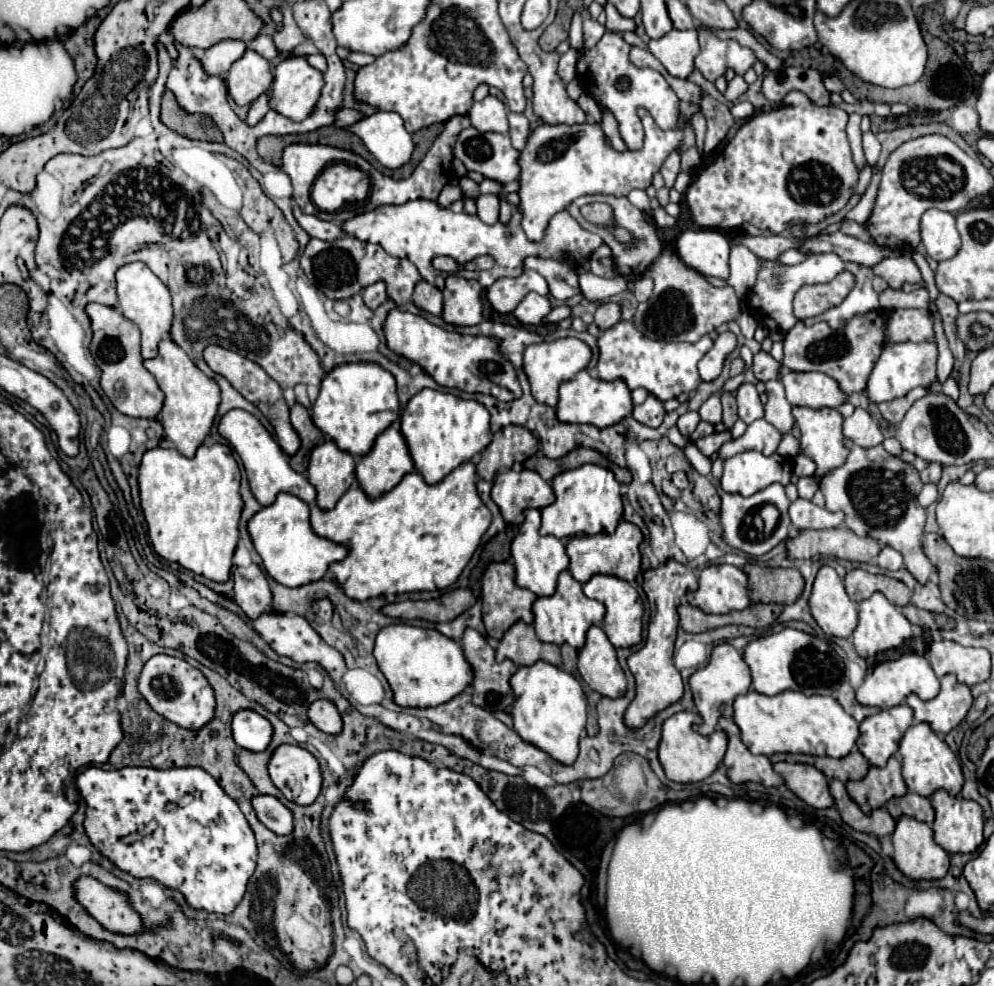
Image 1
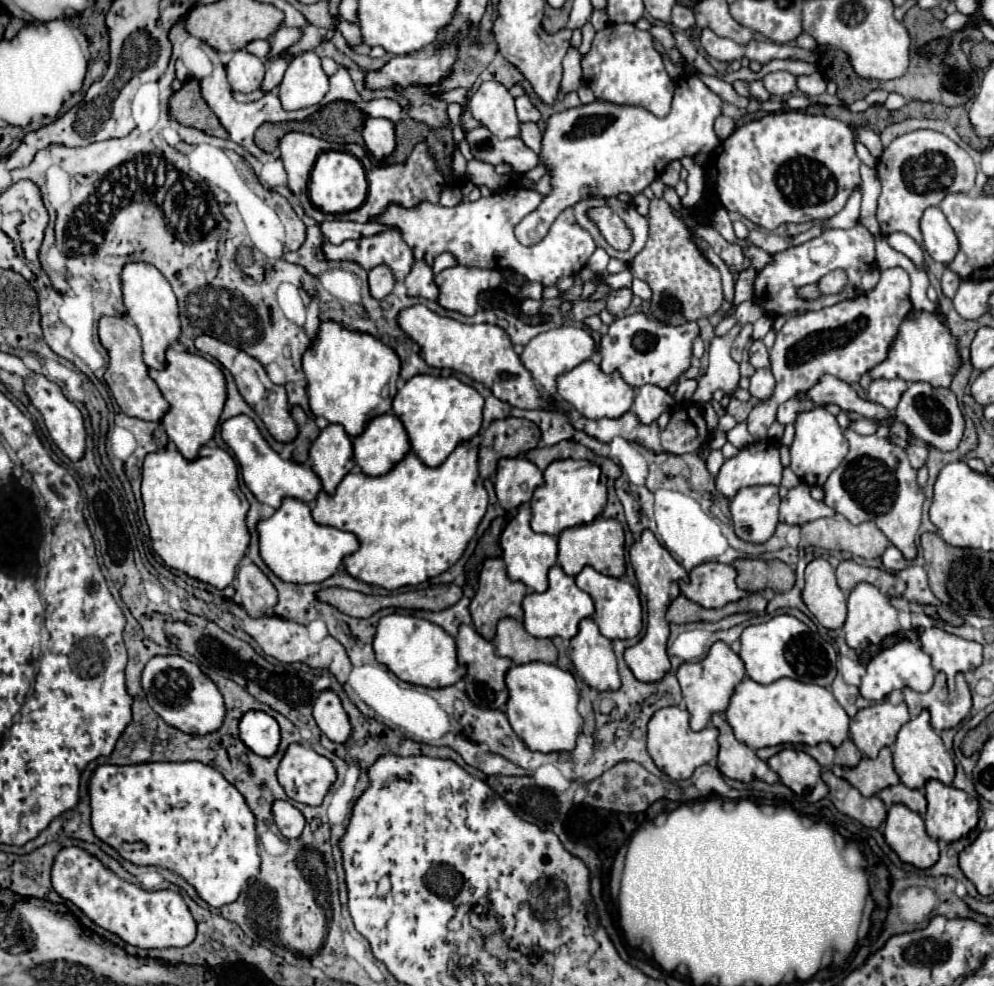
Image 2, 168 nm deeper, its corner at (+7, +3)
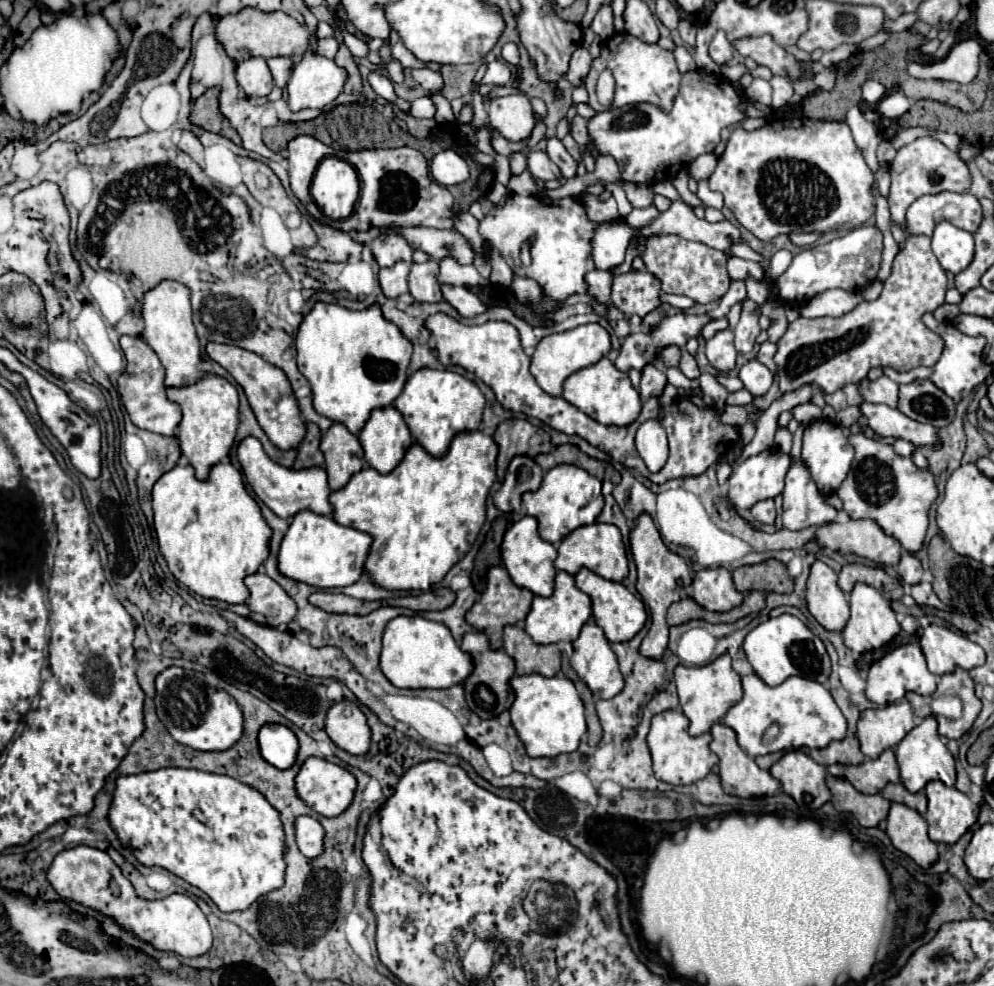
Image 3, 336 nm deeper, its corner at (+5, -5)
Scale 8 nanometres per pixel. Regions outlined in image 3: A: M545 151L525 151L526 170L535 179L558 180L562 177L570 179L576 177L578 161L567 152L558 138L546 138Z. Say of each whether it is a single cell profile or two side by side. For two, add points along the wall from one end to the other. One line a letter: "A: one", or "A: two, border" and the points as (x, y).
A: two, border (545, 151), (555, 164), (562, 176)

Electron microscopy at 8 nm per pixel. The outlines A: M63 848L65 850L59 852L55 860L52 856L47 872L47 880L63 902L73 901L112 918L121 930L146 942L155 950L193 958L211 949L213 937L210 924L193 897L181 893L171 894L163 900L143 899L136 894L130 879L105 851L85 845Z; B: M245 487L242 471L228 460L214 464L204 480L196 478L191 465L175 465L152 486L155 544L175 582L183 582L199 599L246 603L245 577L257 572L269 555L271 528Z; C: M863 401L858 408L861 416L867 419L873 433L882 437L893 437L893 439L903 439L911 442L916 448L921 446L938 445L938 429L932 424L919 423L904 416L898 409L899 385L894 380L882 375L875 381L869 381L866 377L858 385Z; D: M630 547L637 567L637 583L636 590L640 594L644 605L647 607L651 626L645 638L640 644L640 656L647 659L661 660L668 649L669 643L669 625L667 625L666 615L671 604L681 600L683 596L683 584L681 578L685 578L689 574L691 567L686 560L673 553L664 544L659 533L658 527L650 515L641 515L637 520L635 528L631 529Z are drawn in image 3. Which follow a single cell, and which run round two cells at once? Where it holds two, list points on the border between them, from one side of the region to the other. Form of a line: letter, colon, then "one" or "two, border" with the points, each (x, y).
A: one
B: one
C: two, border (863, 401), (884, 403), (897, 409)
D: one

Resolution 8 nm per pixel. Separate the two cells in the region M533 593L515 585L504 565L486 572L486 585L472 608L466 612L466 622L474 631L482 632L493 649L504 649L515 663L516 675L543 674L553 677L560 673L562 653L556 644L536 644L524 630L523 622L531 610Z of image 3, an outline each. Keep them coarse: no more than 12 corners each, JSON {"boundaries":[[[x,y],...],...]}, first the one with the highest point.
{"boundaries":[[[504,565],[486,572],[466,622],[502,649],[504,628],[523,624],[533,593]],[[517,623],[504,628],[516,675],[560,673],[556,644],[536,644]]]}

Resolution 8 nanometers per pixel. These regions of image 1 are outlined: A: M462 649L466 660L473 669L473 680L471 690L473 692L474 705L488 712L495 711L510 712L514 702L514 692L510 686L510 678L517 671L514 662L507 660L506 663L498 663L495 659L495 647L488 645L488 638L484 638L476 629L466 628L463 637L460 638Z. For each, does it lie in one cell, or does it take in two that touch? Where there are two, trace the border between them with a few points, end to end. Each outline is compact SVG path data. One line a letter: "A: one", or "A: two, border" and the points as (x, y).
A: one

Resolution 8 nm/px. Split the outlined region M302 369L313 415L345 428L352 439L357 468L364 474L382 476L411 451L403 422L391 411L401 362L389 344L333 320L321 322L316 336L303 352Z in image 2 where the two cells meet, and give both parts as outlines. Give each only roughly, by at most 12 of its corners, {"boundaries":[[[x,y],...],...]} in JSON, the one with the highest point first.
{"boundaries":[[[329,320],[302,369],[313,415],[353,439],[391,411],[401,362]],[[393,411],[352,439],[354,460],[382,476],[411,451]]]}

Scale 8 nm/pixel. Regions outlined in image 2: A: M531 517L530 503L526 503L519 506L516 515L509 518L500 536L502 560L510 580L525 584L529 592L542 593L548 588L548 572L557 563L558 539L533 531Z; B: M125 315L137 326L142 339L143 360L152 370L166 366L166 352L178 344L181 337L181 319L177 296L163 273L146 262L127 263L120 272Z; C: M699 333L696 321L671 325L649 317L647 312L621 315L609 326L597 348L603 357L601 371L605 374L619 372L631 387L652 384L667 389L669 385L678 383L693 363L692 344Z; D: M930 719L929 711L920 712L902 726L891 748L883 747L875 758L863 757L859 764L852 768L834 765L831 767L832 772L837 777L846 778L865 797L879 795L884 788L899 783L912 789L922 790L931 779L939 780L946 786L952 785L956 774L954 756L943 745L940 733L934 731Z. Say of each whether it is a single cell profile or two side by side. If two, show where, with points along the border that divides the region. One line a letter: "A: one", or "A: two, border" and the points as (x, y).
A: one
B: one
C: one
D: two, border (891, 748), (893, 769), (900, 782)

